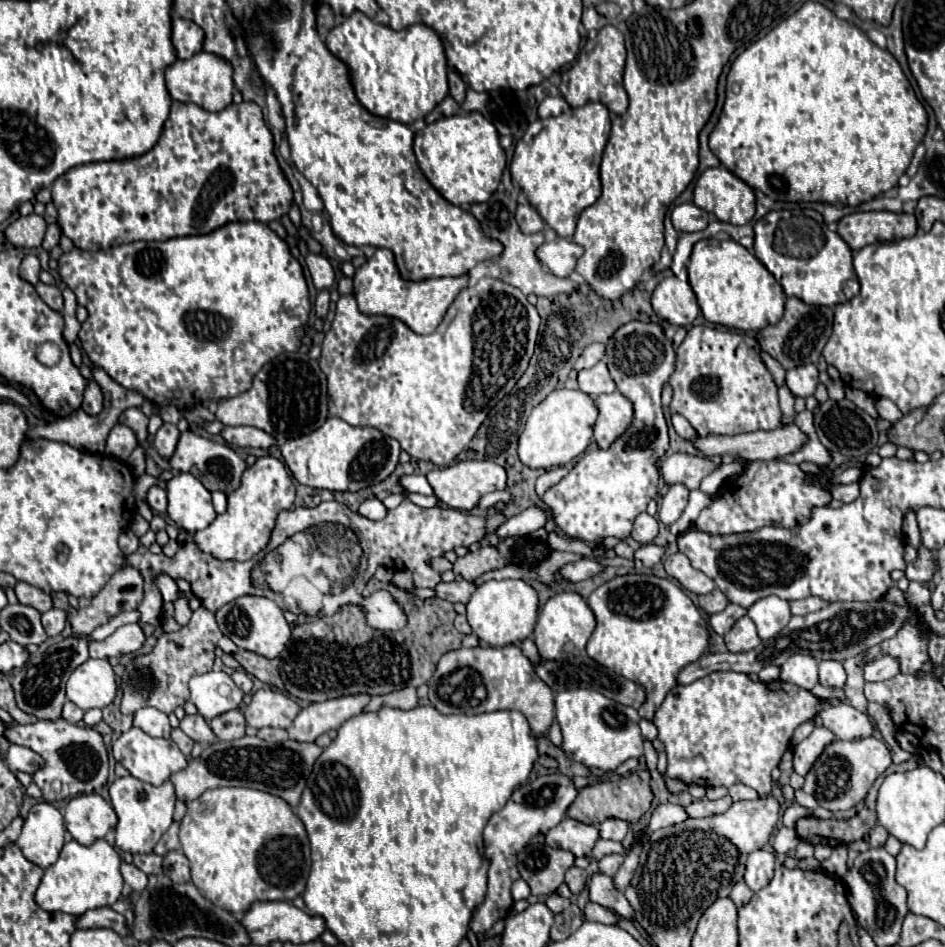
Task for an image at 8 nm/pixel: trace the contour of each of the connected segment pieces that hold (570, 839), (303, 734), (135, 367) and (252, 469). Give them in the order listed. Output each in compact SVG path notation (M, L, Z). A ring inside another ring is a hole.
M563 818L555 826L555 834L547 836L547 844L551 844L551 848L569 850L575 856L591 854L597 840L599 840L597 826L589 826L571 818Z
M349 694L303 708L289 726L289 738L297 742L315 742L327 730L337 730L345 720L363 712L369 704L369 694Z
M257 220L227 222L225 226L219 226L209 234L171 238L165 242L131 242L99 252L73 248L71 252L59 258L59 276L77 296L77 304L85 306L89 312L81 328L83 334L79 334L79 340L83 344L83 350L91 358L93 366L103 368L113 380L123 384L127 390L141 392L147 400L151 400L157 406L175 404L177 408L187 408L193 404L201 404L207 398L219 400L223 396L237 396L239 392L245 392L251 386L251 376L255 376L255 372L259 372L259 368L267 364L267 360L273 360L283 352L295 352L301 346L303 326L307 324L311 312L309 290L301 264L291 254L287 242L279 238L267 224Z
M261 456L253 466L249 466L243 476L239 488L227 494L227 508L223 514L217 514L217 518L199 532L179 532L177 542L195 542L197 548L205 554L215 556L217 560L237 560L245 562L251 560L255 554L267 548L271 540L271 532L275 528L275 518L281 510L287 510L293 506L295 500L295 486L283 466L273 456Z

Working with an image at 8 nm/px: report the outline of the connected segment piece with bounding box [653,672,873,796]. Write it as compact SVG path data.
M711 672L689 686L675 686L667 692L653 724L667 752L667 776L683 784L733 786L745 784L769 796L773 788L771 770L791 744L799 724L821 716L823 724L839 740L857 740L873 734L867 714L849 704L833 706L813 692L783 680L751 682L741 672Z

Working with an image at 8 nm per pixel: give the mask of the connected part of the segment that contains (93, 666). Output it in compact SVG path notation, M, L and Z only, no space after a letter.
M85 660L67 680L67 698L81 710L109 706L115 698L117 682L107 660Z

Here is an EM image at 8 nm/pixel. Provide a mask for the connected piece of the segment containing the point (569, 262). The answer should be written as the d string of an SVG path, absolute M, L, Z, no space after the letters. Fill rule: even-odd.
M555 238L553 242L537 248L539 260L547 264L549 270L559 278L569 276L575 270L575 264L581 258L581 254L583 254L583 248L567 238Z

